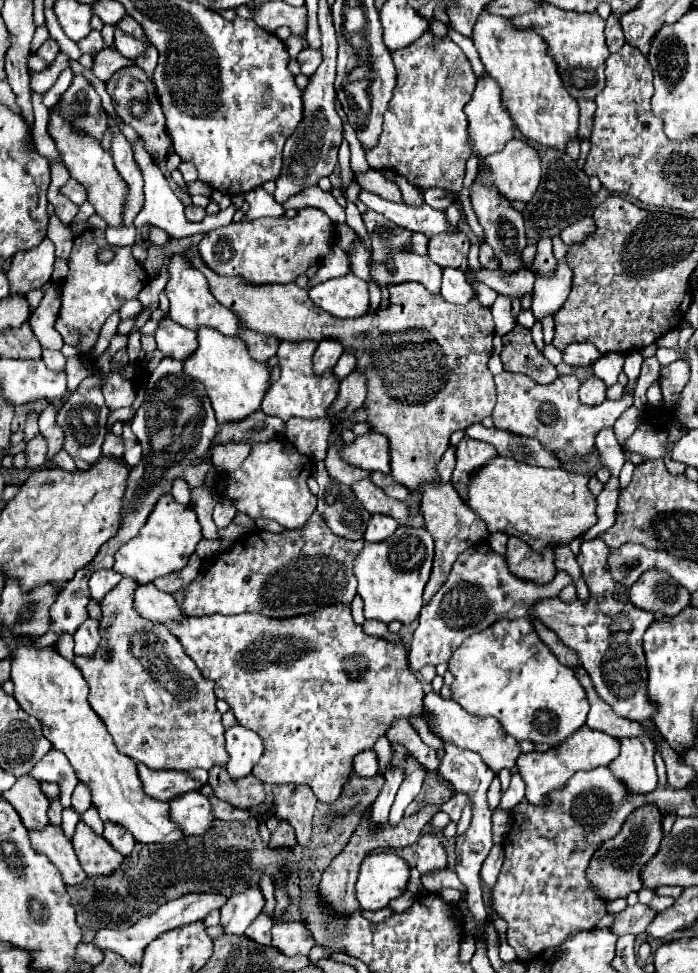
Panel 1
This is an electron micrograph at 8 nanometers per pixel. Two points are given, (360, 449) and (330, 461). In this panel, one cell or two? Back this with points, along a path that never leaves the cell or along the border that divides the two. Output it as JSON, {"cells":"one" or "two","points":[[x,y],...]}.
{"cells":"two","points":[[344,442],[339,448],[341,460],[371,473]]}

